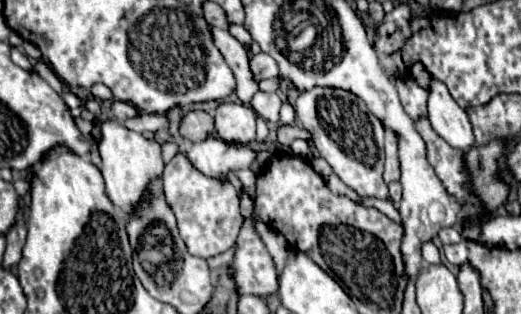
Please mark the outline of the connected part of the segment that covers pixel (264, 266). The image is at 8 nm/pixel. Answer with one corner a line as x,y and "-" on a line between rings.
242,194
240,200
242,214
246,216
244,226
240,228
238,240
236,240
236,256
234,256
234,270
236,270
236,284
240,294
256,294
256,296
268,296
272,292
278,292
278,278
272,264
272,258
260,240
260,236
254,230
252,224
252,200
248,194

